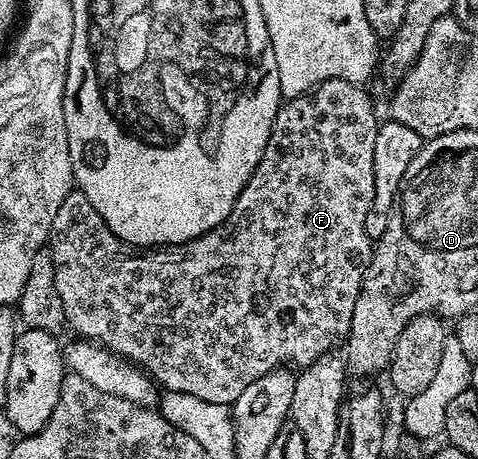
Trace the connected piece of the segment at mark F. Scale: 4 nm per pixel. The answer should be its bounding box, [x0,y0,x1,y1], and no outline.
[47,79,379,406]

